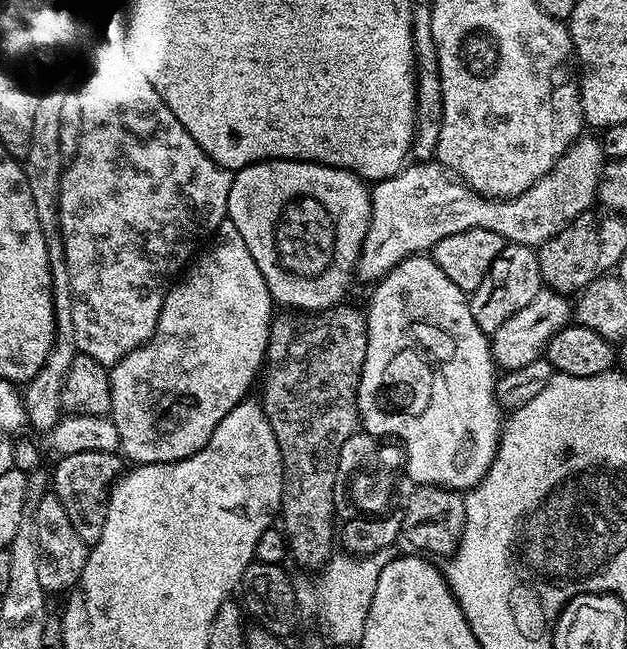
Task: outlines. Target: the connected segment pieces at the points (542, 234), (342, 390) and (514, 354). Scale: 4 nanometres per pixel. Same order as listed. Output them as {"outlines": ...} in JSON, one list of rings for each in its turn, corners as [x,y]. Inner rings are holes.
{"outlines":[[[[592,134],[581,135],[580,139],[568,148],[561,160],[552,167],[552,171],[545,174],[538,182],[534,182],[530,190],[512,196],[509,200],[493,200],[490,196],[480,196],[439,162],[412,162],[401,168],[397,176],[375,181],[370,188],[372,197],[370,226],[366,230],[360,261],[356,263],[355,279],[359,283],[361,280],[362,283],[368,284],[367,286],[375,285],[407,256],[427,253],[435,244],[442,242],[442,238],[450,238],[450,234],[462,234],[471,228],[494,230],[494,234],[501,236],[507,243],[525,244],[539,249],[540,245],[554,238],[554,234],[562,231],[570,221],[589,211],[597,203],[606,157],[603,143],[597,137],[595,140],[588,135]]],[[[337,306],[329,308],[327,312],[305,315],[301,324],[299,315],[277,315],[268,330],[266,371],[262,376],[262,403],[270,422],[270,430],[274,430],[274,438],[278,438],[278,450],[284,463],[284,501],[280,504],[279,519],[284,520],[282,531],[288,538],[291,559],[296,559],[300,568],[323,569],[334,555],[332,520],[336,516],[334,486],[338,482],[338,454],[342,454],[346,438],[358,431],[360,422],[356,395],[362,366],[366,362],[368,321],[361,309],[359,312],[356,308],[344,307]]],[[[541,287],[540,292],[534,294],[534,302],[530,302],[530,306],[518,310],[514,318],[506,318],[506,322],[502,322],[502,326],[498,326],[498,330],[491,333],[492,358],[496,361],[497,369],[504,372],[518,370],[522,366],[530,366],[530,362],[541,359],[550,338],[554,338],[554,334],[568,327],[573,316],[573,305],[565,293]]]]}

